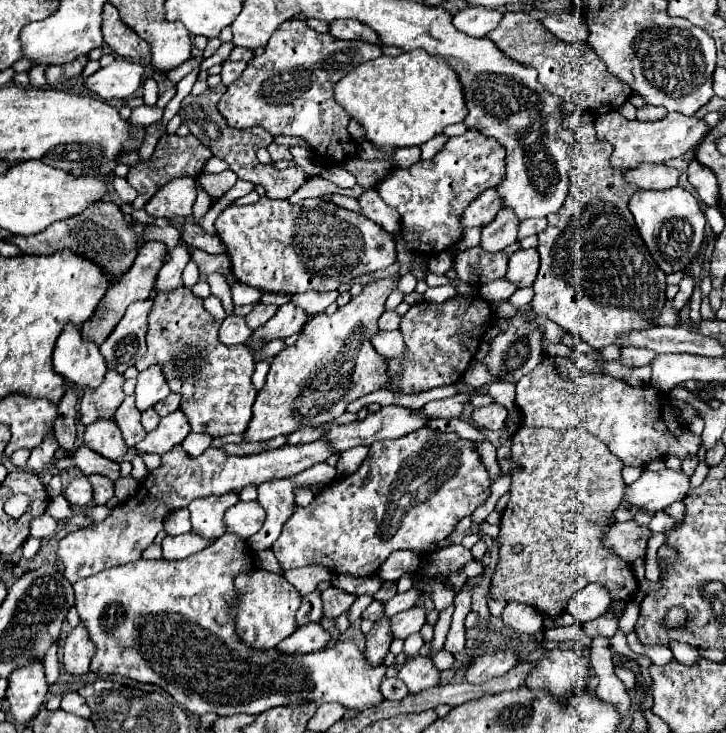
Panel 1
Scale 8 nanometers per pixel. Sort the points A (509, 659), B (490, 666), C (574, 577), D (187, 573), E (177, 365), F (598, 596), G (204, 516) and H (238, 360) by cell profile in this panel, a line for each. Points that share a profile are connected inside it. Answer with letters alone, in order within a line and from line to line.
A B
C
D
E H
F
G

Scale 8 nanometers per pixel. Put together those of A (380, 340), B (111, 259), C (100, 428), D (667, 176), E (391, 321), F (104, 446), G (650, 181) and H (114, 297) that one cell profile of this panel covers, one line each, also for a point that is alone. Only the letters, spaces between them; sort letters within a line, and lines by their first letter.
A
B
C F
D G
E
H

